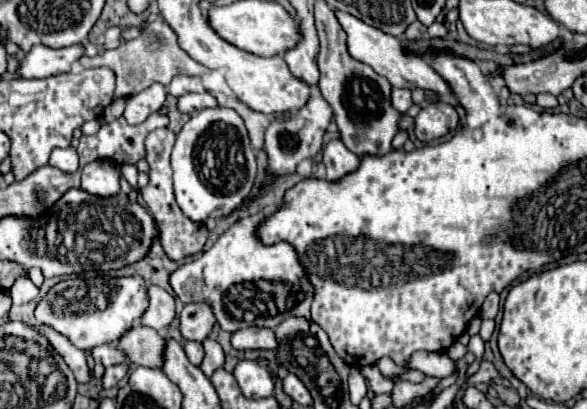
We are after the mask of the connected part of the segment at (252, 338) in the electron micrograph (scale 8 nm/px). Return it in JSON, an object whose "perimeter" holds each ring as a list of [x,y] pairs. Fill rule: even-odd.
{"perimeter":[[[251,326],[237,330],[233,334],[231,344],[237,350],[275,350],[279,346],[279,340],[275,336],[275,330]]]}

